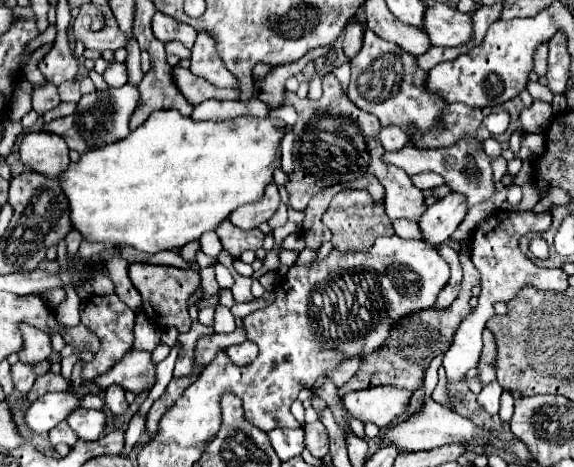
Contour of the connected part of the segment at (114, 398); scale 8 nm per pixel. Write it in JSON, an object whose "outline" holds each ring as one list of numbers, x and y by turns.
{"outline":[[110,385,110,387,106,389,104,401,106,401,106,407,108,407,114,415,122,415,122,413,126,413,126,409,128,409,126,391,124,391,120,385]]}

